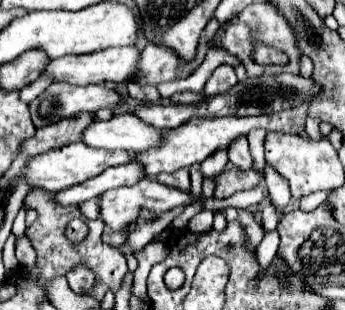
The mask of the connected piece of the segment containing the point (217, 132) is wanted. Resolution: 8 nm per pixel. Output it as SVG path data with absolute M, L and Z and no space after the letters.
M295 108L287 112L273 112L263 116L225 116L215 120L189 120L187 124L181 124L181 128L165 130L163 144L159 148L149 148L147 152L135 154L135 162L143 164L145 176L157 176L159 172L175 172L179 168L189 168L195 162L203 162L207 156L211 156L219 148L229 148L231 140L235 140L241 134L247 134L251 128L267 128L267 130L281 130L291 134L301 134L305 130L305 114L295 116Z

